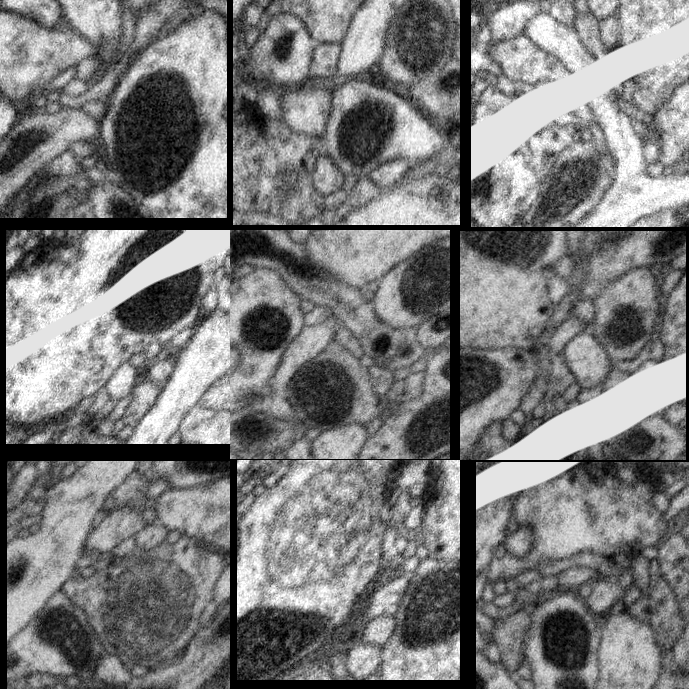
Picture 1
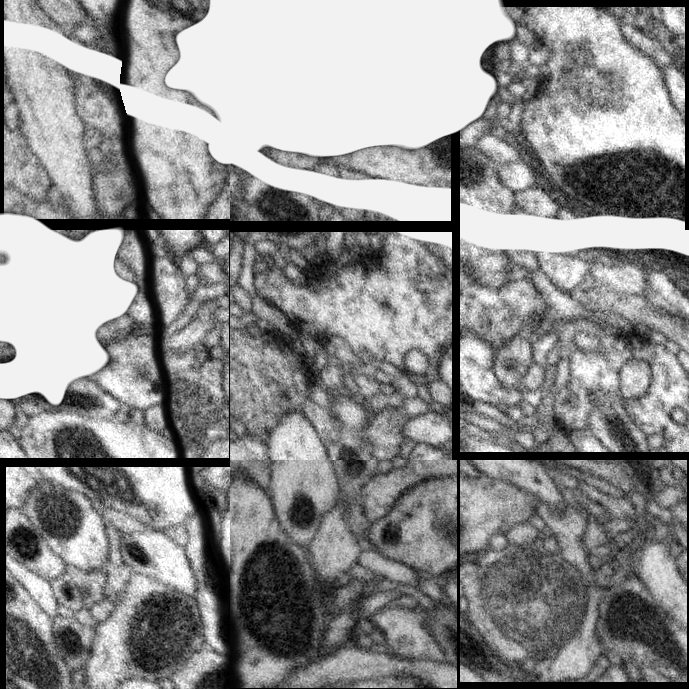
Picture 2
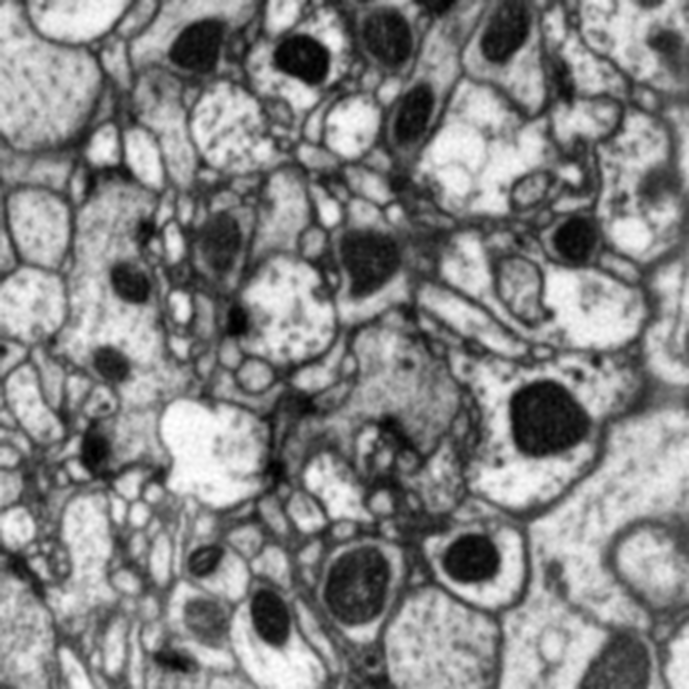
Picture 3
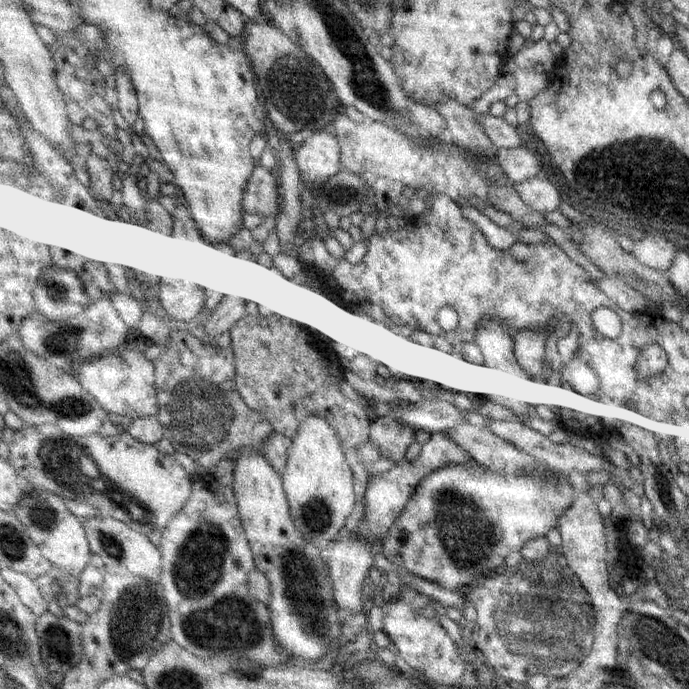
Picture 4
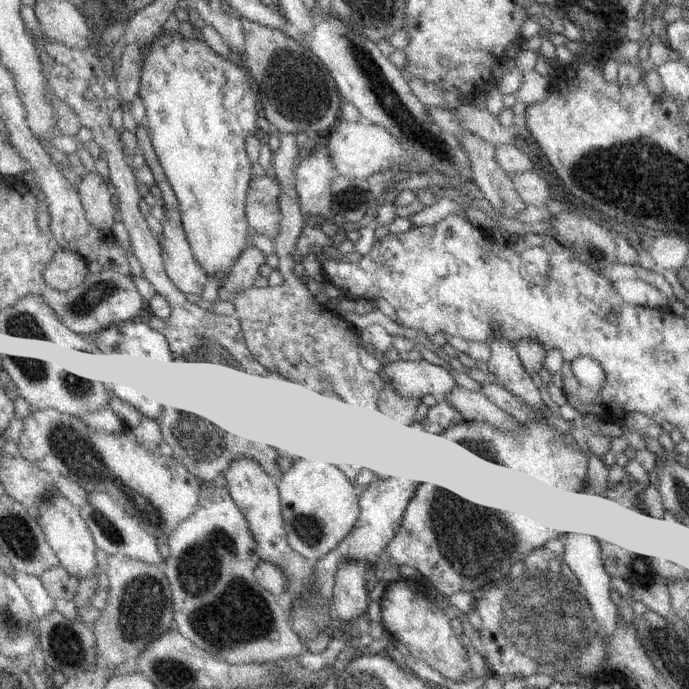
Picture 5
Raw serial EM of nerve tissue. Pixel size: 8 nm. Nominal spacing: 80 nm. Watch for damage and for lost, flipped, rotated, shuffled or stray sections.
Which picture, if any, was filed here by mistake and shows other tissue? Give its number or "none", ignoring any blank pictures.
3

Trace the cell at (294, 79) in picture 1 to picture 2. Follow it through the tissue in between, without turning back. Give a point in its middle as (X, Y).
(167, 298)

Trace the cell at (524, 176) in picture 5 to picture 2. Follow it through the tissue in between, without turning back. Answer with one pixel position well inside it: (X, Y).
(535, 201)

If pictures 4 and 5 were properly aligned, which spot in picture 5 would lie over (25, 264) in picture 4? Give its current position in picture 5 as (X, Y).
(32, 240)

